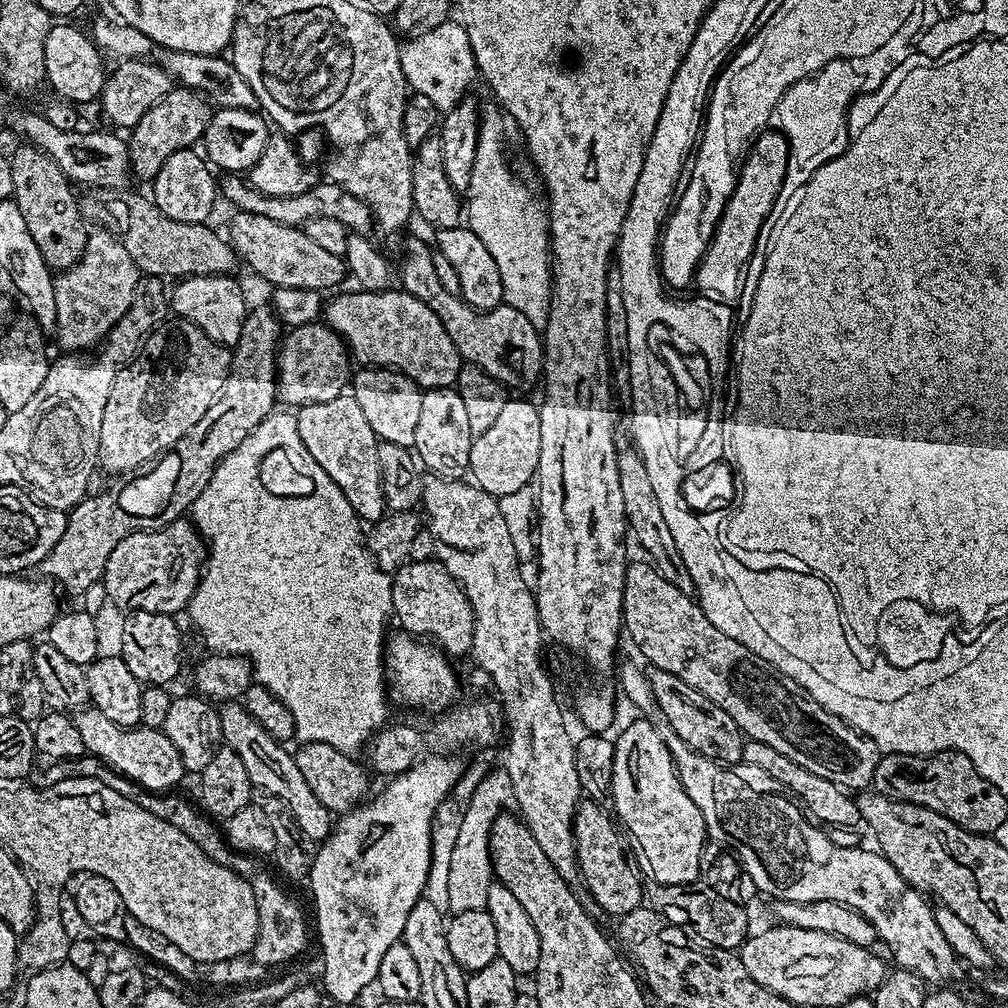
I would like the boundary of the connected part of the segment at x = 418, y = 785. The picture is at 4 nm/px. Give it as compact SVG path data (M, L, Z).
M455 755L425 756L417 760L405 772L391 777L376 797L373 795L343 813L327 840L315 849L310 873L312 900L316 903L314 932L320 935L322 992L327 999L329 996L340 1004L354 1003L368 987L376 984L378 966L382 966L386 950L403 937L406 918L422 899L430 870L432 820L440 803L449 799L452 787L462 779L462 767L456 760L459 759Z

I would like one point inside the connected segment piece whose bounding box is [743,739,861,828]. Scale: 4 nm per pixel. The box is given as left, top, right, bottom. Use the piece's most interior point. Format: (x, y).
(825, 801)

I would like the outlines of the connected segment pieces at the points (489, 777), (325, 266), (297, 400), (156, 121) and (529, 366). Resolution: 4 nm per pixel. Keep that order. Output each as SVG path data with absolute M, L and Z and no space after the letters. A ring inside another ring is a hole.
M502 766L493 767L478 784L474 794L470 798L468 812L462 818L462 831L458 833L458 843L454 845L454 855L450 861L450 906L448 912L455 914L466 910L478 910L488 907L488 895L490 886L494 883L494 873L492 870L492 851L488 843L490 842L490 830L492 822L505 810L513 807L512 798L513 787L510 786L510 776Z
M239 210L231 213L232 221L228 224L227 239L233 248L236 249L236 255L241 261L244 260L265 280L276 288L305 288L323 293L324 288L332 288L335 284L340 284L346 280L346 264L343 259L319 247L311 238L306 238L303 227L274 222L274 218L266 218L262 214L250 214Z
M321 321L289 329L277 347L277 399L287 407L301 408L314 402L330 402L349 387L352 364L344 341Z
M173 87L157 104L150 106L150 110L146 110L146 114L142 114L142 118L130 130L127 145L131 175L145 182L153 181L170 154L184 148L191 149L203 141L212 114L213 109L203 96L188 88Z
M412 240L404 252L404 261L398 268L398 280L402 283L403 291L409 292L418 302L426 302L434 314L446 326L446 334L450 334L450 342L458 350L461 361L471 367L480 368L490 378L504 385L505 389L528 388L539 381L542 376L542 332L534 327L530 318L525 318L514 306L502 303L489 312L479 312L471 308L459 296L450 294L438 279L434 271L433 249L428 248L420 240Z

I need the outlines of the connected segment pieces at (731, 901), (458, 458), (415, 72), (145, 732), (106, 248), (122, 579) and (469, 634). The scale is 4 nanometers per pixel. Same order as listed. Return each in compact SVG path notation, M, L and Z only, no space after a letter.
M649 883L646 888L647 907L660 912L672 924L679 924L681 926L692 924L693 929L691 928L691 931L703 943L711 944L713 948L739 949L740 945L750 935L747 912L749 909L743 903L740 903L738 899L733 898L731 895L728 897L728 894L725 894L723 891L717 890L715 887L712 889L710 885L704 883Z
M455 387L427 389L422 398L422 410L418 417L418 430L414 445L414 452L419 463L425 469L428 467L429 473L438 476L463 477L468 472L470 446L473 439L470 421L466 415L466 406L456 393Z
M452 18L440 26L435 26L429 33L405 39L400 49L400 61L402 74L409 89L415 94L425 95L437 110L452 109L464 99L471 89L468 87L478 80L478 69L470 38L463 24Z
M85 706L75 713L74 719L82 734L85 753L97 756L104 764L112 767L113 772L127 776L133 785L147 789L149 793L163 793L177 787L186 769L174 742L159 728L123 728L118 722L110 722L106 714L97 708Z
M99 231L89 235L80 261L63 269L54 282L54 307L58 310L54 339L68 354L83 353L83 348L95 349L103 341L122 314L130 310L136 284L142 278L134 266L134 258L126 254L126 246L122 246L111 232Z
M181 518L155 530L132 532L106 558L102 589L125 613L146 610L180 614L200 585L206 544L191 519Z
M409 559L407 564L391 573L392 578L392 616L401 629L417 638L427 638L441 652L449 657L467 657L472 651L474 642L474 610L470 610L470 602L460 588L460 582L444 569L444 565L431 560Z

